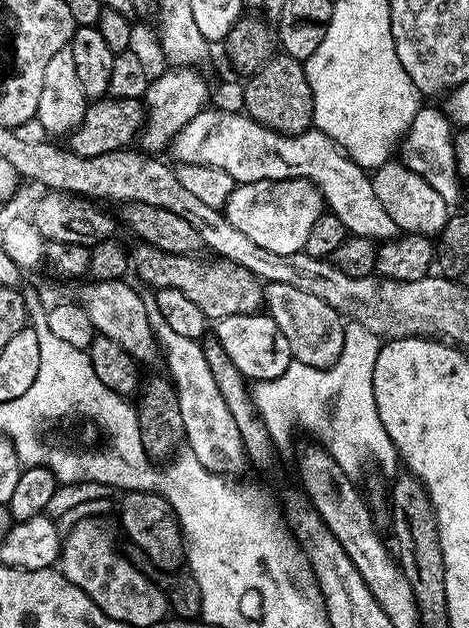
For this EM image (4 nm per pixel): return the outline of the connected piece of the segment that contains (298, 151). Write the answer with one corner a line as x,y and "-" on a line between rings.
205,107
190,123
186,123
186,127
182,127
182,131
178,131
172,140
170,153
177,157
180,165
214,167
218,171
226,171
226,175
241,185
301,177
323,195
325,206
342,219
351,236
365,237
377,243
397,236
394,219
386,215
382,203
378,203
378,195
374,195
371,176
354,163
335,141
315,127
291,137
270,127
262,127
262,123
243,111
234,113

